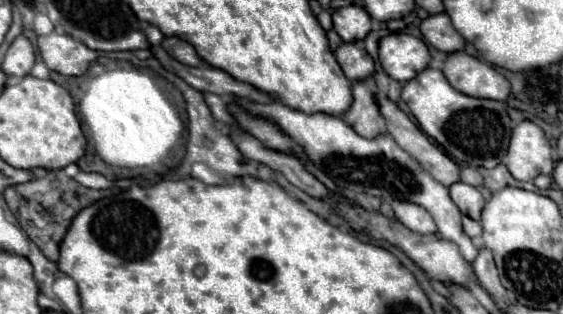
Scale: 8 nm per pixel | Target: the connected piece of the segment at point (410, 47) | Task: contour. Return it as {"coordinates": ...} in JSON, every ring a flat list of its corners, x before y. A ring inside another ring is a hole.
{"coordinates":[[393,32,379,42,379,62,393,80,407,82,415,78,429,66,429,60,431,54,421,38]]}

